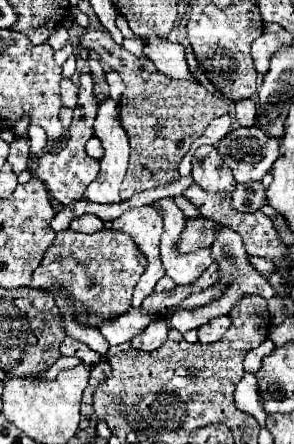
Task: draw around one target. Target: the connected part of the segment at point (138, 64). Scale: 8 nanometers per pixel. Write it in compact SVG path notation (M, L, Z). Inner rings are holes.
M85 31L81 45L85 49L95 49L125 83L125 91L119 101L119 113L131 143L133 173L143 177L143 191L177 181L183 155L213 119L229 113L229 103L209 93L197 81L165 77L147 57L135 57L127 49L119 47L107 31ZM159 123L161 129L155 129Z

